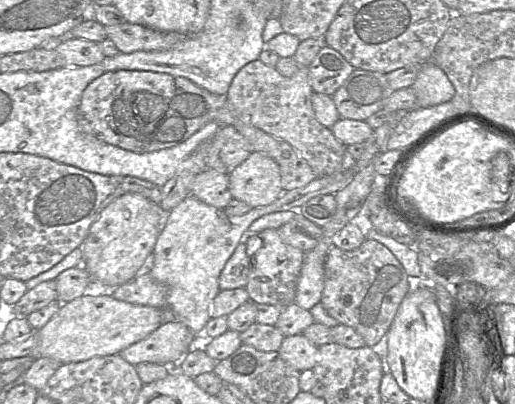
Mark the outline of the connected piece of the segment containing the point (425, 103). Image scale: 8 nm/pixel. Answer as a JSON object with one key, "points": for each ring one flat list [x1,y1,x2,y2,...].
{"points":[[432,61,422,67,411,86,417,99,417,107,430,107,450,101,455,89,447,75]]}

